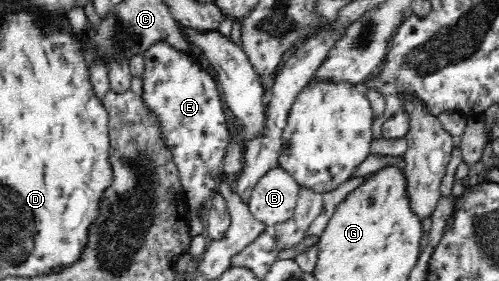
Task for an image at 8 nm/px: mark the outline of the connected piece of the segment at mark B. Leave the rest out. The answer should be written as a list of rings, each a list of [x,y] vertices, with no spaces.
[[[280,166],[266,171],[256,181],[248,197],[251,213],[272,226],[293,215],[300,185]]]

